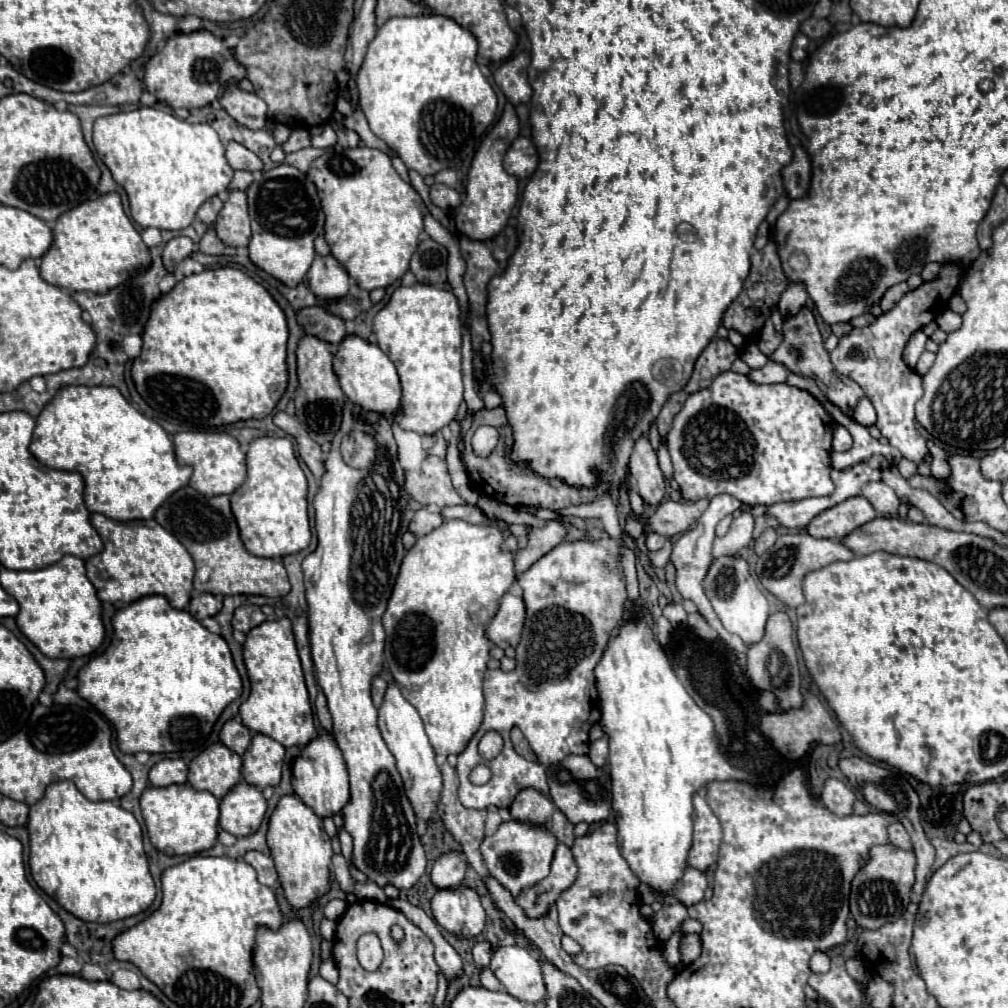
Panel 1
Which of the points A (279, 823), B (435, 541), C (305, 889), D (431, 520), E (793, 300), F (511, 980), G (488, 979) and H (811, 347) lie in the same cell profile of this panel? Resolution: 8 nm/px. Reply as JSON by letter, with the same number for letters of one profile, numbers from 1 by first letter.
{"A":1,"B":2,"C":1,"D":3,"E":4,"F":5,"G":6,"H":7}

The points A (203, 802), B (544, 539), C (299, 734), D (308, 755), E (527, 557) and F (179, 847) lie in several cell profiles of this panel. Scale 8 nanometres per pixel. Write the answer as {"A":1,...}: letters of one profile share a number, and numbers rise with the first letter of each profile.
{"A":1,"B":2,"C":3,"D":4,"E":2,"F":1}

